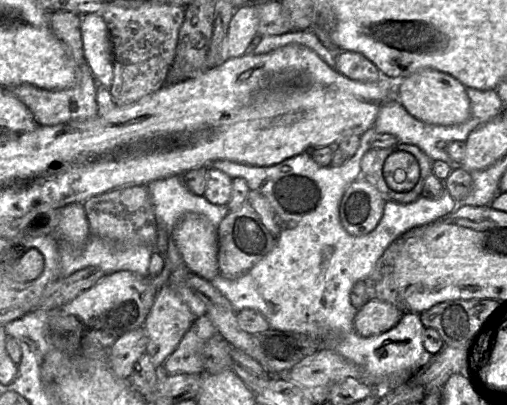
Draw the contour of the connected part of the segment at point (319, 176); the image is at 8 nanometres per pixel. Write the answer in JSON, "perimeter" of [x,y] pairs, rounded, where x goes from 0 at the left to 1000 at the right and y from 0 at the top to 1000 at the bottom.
{"perimeter":[[[740,309],[728,316],[712,336],[712,356],[702,380],[667,412],[627,407],[611,375],[594,378],[536,410],[499,410],[452,395],[422,398],[412,415],[438,422],[458,442],[483,442],[493,469],[513,474],[527,491],[544,528],[552,573],[542,610],[491,669],[465,689],[448,689],[430,677],[414,696],[454,743],[467,770],[499,763],[527,788],[535,812],[613,830],[627,840],[631,862],[659,867],[708,904],[750,951],[779,960],[838,904],[854,879],[834,852],[838,807],[826,775],[801,770],[773,812],[730,832],[710,830],[698,810],[706,765],[692,748],[696,706],[732,677],[773,598],[803,570],[895,521],[903,511],[903,496],[880,464],[864,489],[848,491],[830,481],[803,504],[763,496],[755,533],[738,568],[716,583],[690,580],[671,548],[669,506],[688,457],[712,435],[712,395],[734,365],[732,356],[744,328]]]}

